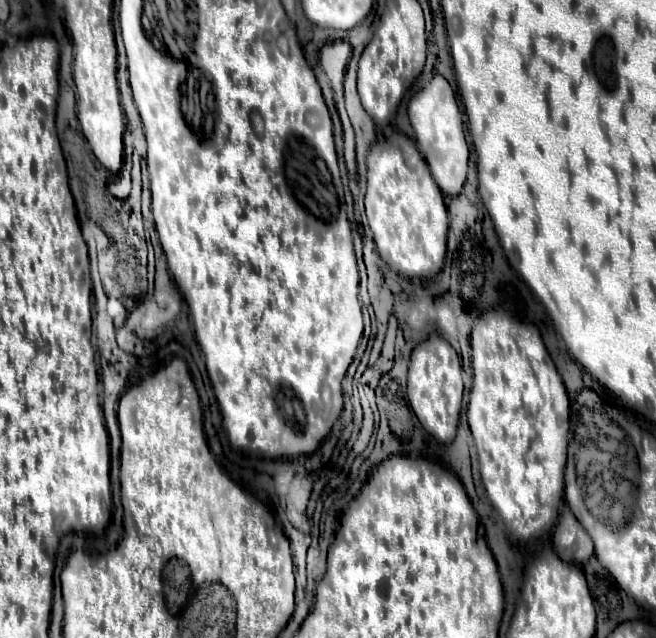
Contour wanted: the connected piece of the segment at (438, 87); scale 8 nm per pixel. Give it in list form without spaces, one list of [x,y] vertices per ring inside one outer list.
[[[435,74],[429,86],[413,96],[413,100],[409,102],[407,114],[415,132],[419,152],[425,158],[439,190],[447,196],[459,196],[468,172],[469,150],[465,142],[465,134],[463,134],[461,112],[449,82],[443,76]]]

